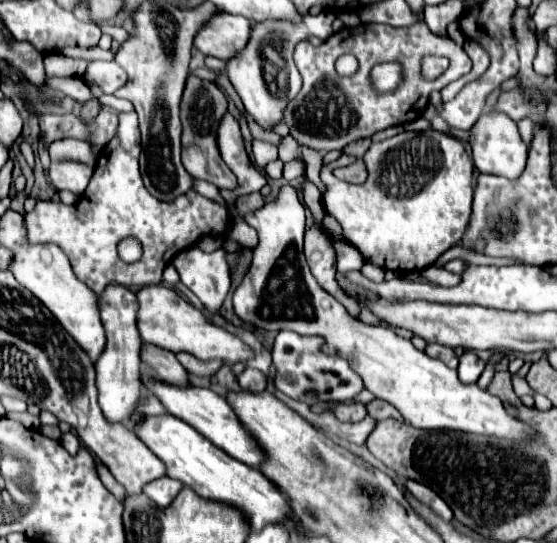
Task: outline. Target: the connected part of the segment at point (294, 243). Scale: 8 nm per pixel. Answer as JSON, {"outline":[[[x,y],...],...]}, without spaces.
{"outline":[[[283,185],[277,193],[277,197],[261,211],[245,215],[247,223],[257,229],[259,233],[259,245],[253,249],[253,263],[243,281],[237,285],[233,291],[233,311],[235,315],[259,329],[265,331],[295,331],[305,337],[321,337],[325,343],[321,351],[331,357],[341,357],[349,361],[351,369],[363,379],[365,389],[369,389],[375,397],[385,399],[391,403],[403,419],[413,425],[415,429],[457,429],[457,431],[471,431],[479,435],[497,435],[497,437],[507,437],[507,439],[529,439],[535,437],[535,431],[521,423],[519,419],[511,417],[503,403],[493,397],[491,393],[479,389],[475,383],[465,385],[459,381],[457,371],[449,369],[445,363],[439,359],[433,359],[425,355],[423,351],[417,351],[409,339],[403,339],[395,335],[389,327],[383,325],[365,325],[359,319],[353,319],[347,309],[327,291],[319,287],[315,277],[309,271],[309,265],[303,255],[303,233],[305,233],[305,205],[299,197],[299,191],[293,185]]]}

